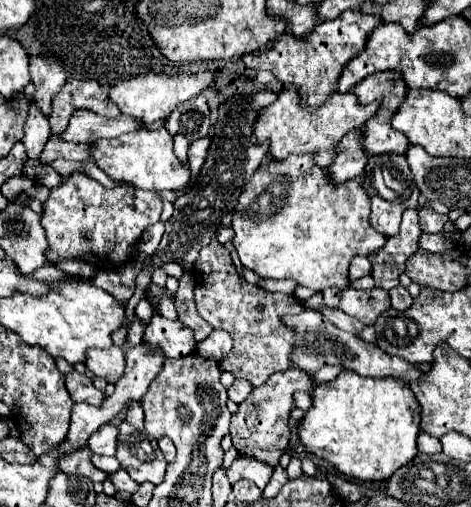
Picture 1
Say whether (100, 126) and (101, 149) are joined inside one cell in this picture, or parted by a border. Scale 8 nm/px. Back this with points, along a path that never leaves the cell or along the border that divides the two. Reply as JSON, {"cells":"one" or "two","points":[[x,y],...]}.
{"cells":"two","points":[[63,141],[74,143],[93,143],[93,141],[97,139],[118,138],[118,136],[127,134],[128,132],[135,132],[136,130],[141,129]]}

